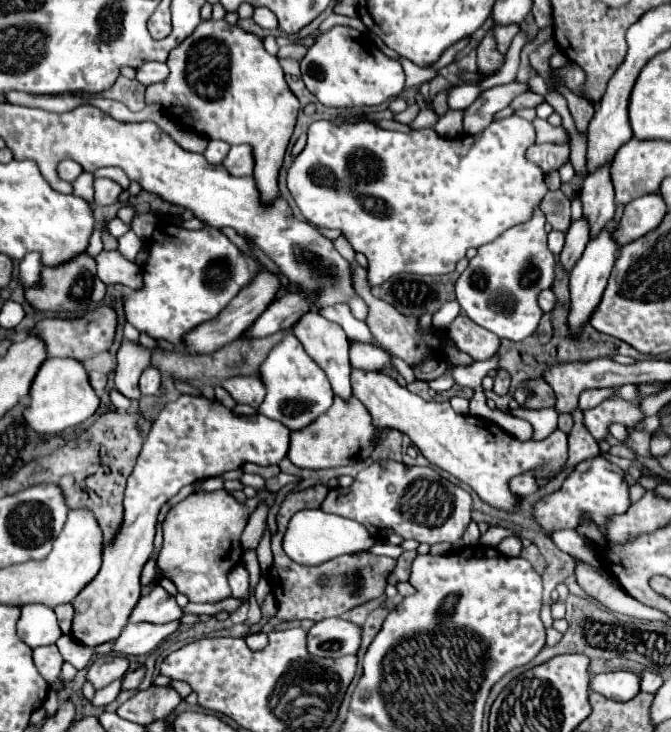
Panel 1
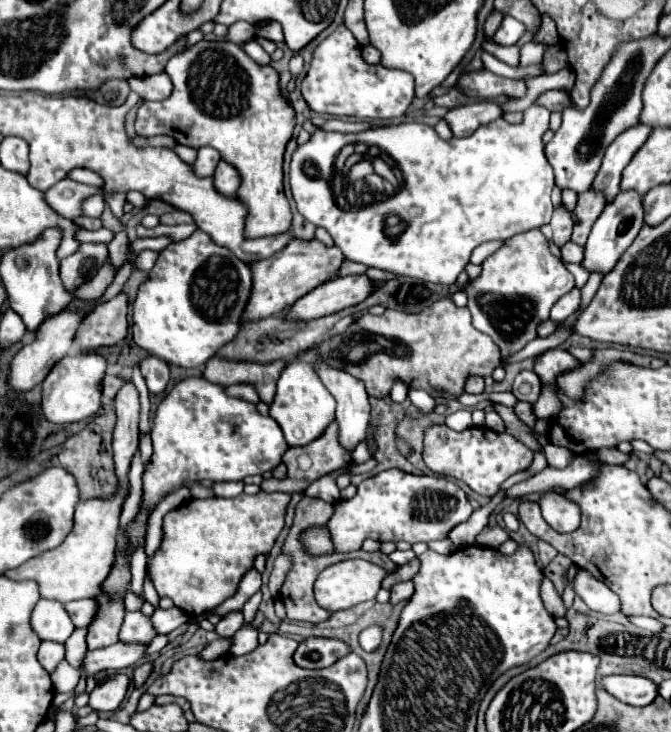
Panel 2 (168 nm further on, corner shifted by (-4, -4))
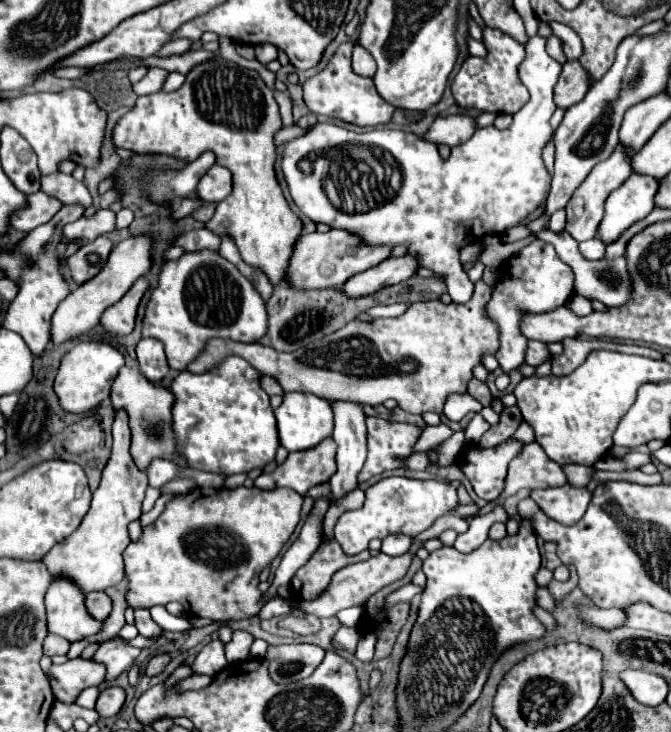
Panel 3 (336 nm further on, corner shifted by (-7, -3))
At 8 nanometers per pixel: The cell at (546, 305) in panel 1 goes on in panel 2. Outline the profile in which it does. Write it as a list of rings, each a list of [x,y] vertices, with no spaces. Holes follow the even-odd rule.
[[[576,287],[574,291],[566,293],[550,311],[550,319],[552,321],[564,321],[568,315],[572,315],[580,305],[580,289]]]

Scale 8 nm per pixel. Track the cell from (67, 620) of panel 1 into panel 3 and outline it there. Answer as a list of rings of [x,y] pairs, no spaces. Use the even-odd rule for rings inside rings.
[[[89,592],[85,596],[85,606],[89,608],[89,614],[97,620],[105,620],[111,612],[111,598],[105,592]]]

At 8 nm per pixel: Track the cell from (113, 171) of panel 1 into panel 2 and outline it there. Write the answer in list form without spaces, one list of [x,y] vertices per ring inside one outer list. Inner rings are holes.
[[[119,192],[114,194],[105,195],[106,203],[109,205],[114,217],[122,217],[122,205],[124,205],[124,199],[126,199],[126,193]]]

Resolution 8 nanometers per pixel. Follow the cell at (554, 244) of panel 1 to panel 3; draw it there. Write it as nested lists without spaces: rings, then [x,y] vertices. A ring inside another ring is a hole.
[[[597,236],[593,240],[581,242],[579,250],[587,260],[599,260],[605,256],[605,244],[601,244],[601,240],[597,240]]]

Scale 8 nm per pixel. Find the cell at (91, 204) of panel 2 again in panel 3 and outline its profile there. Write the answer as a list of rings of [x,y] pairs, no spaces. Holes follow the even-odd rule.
[[[53,172],[49,176],[43,176],[43,192],[47,192],[49,196],[59,198],[63,204],[83,204],[85,208],[91,206],[91,194],[89,190],[83,186],[83,182],[77,182],[71,174],[61,174],[61,172]]]

